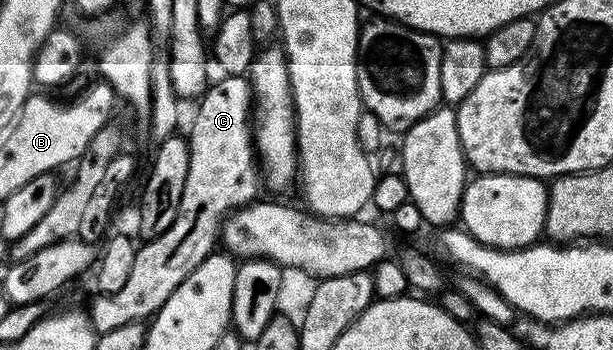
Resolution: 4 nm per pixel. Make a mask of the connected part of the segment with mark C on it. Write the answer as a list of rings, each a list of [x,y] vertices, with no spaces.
[[[224,75],[221,76],[220,79],[221,81],[213,80],[211,84],[207,86],[206,90],[204,90],[203,96],[200,97],[198,101],[200,106],[196,109],[196,118],[192,121],[192,130],[190,130],[189,133],[186,133],[188,150],[190,151],[190,168],[186,170],[186,184],[182,186],[182,203],[180,204],[178,215],[174,219],[174,223],[170,223],[170,227],[166,227],[166,231],[162,231],[162,235],[145,240],[143,242],[144,245],[141,244],[139,248],[137,248],[136,254],[134,255],[134,268],[131,269],[130,276],[126,278],[126,287],[122,287],[122,291],[100,293],[93,299],[92,306],[87,306],[86,312],[88,316],[91,317],[92,327],[96,330],[97,334],[102,334],[106,331],[114,331],[114,327],[126,327],[127,325],[144,323],[149,319],[154,318],[159,309],[163,307],[163,304],[170,298],[170,295],[174,293],[175,288],[178,287],[178,285],[182,283],[182,281],[186,279],[196,267],[198,267],[198,263],[202,263],[206,260],[217,248],[218,238],[221,236],[225,217],[237,209],[244,208],[245,205],[257,200],[257,198],[261,196],[260,185],[262,189],[262,173],[258,168],[257,154],[254,152],[254,125],[250,120],[250,114],[254,109],[252,86],[247,76],[230,77]]]

